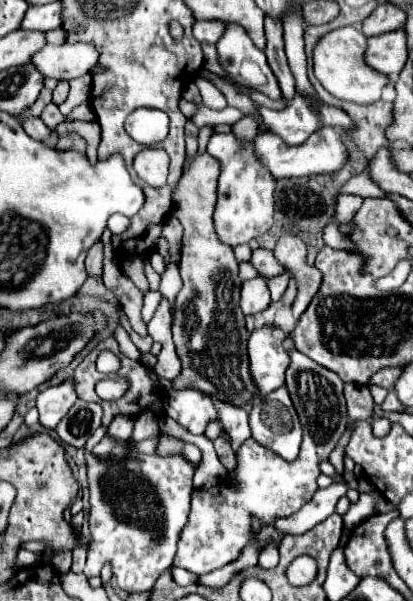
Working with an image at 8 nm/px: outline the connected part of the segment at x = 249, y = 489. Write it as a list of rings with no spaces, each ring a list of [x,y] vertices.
[[[295,347],[289,349],[291,363],[287,367],[285,385],[289,389],[291,401],[303,425],[303,445],[299,457],[295,461],[283,461],[277,453],[271,453],[255,439],[247,439],[237,451],[237,479],[239,487],[221,485],[219,495],[211,495],[211,491],[195,489],[191,499],[189,521],[181,533],[177,555],[173,565],[185,567],[195,575],[211,573],[219,567],[225,567],[251,539],[251,517],[259,517],[263,521],[263,529],[257,539],[261,547],[267,541],[281,541],[283,533],[273,527],[277,517],[287,517],[299,511],[307,501],[311,501],[317,491],[317,475],[319,465],[329,459],[331,451],[337,447],[341,435],[347,427],[347,409],[343,395],[343,381],[339,375],[323,369],[323,365],[311,361]]]

